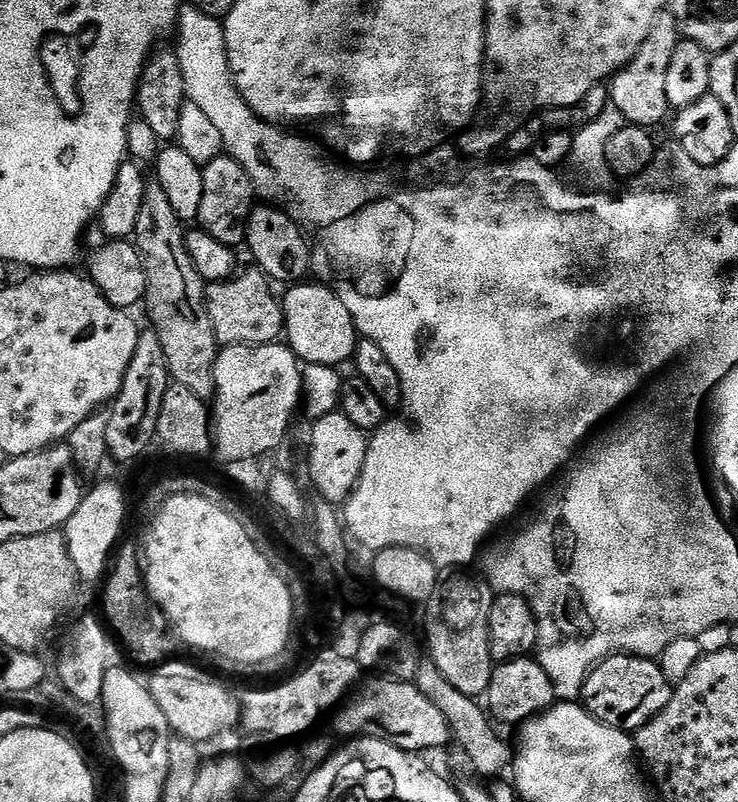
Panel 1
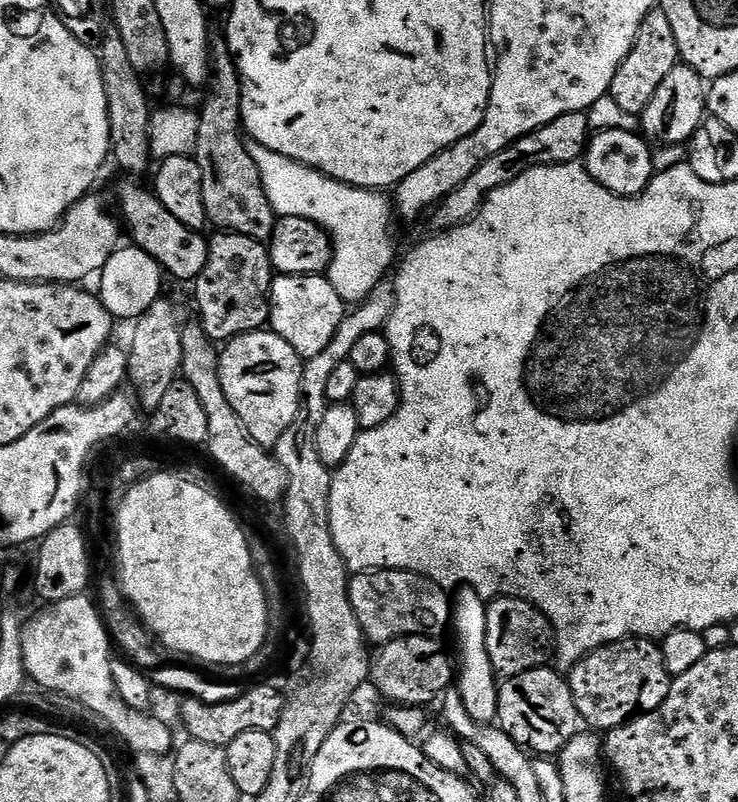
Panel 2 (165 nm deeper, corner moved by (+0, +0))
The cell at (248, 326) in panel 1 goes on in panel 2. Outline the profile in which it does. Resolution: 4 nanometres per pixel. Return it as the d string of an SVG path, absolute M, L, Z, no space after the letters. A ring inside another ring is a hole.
M217 231L208 236L208 257L202 274L194 281L198 323L213 342L227 342L247 332L259 332L269 323L272 314L272 281L274 269L267 243L246 238L246 234Z

